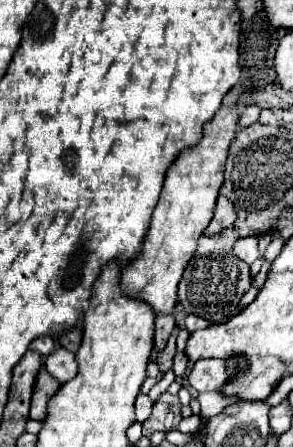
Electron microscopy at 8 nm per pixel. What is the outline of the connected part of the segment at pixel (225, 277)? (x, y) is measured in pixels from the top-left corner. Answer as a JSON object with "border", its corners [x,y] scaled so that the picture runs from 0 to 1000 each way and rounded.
{"border":[[[775,510],[734,528],[679,532],[679,550],[631,600],[604,649],[604,671],[625,680],[625,694],[638,702],[666,702],[741,725],[768,720],[809,694],[829,658],[850,649],[863,626],[850,591],[823,586],[795,568],[795,546],[809,532],[816,523],[802,519],[802,510]]]}

